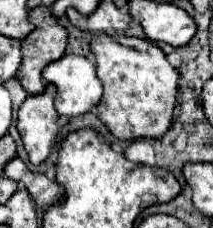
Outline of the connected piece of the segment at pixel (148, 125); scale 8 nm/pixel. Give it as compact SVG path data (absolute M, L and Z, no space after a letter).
M95 35L91 49L103 81L103 97L97 105L101 121L119 139L161 139L171 129L181 79L165 53L151 41L127 35Z

